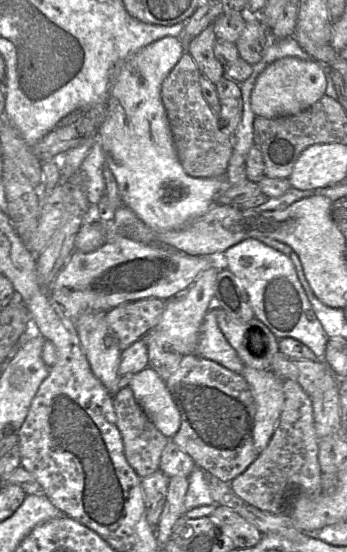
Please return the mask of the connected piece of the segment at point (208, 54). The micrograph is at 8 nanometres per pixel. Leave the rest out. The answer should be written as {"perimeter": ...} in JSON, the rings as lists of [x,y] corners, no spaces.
{"perimeter":[[[211,24],[190,41],[187,49],[201,74],[206,76],[213,84],[216,84],[225,74],[223,65],[214,54],[216,41],[217,37],[213,24]]]}

